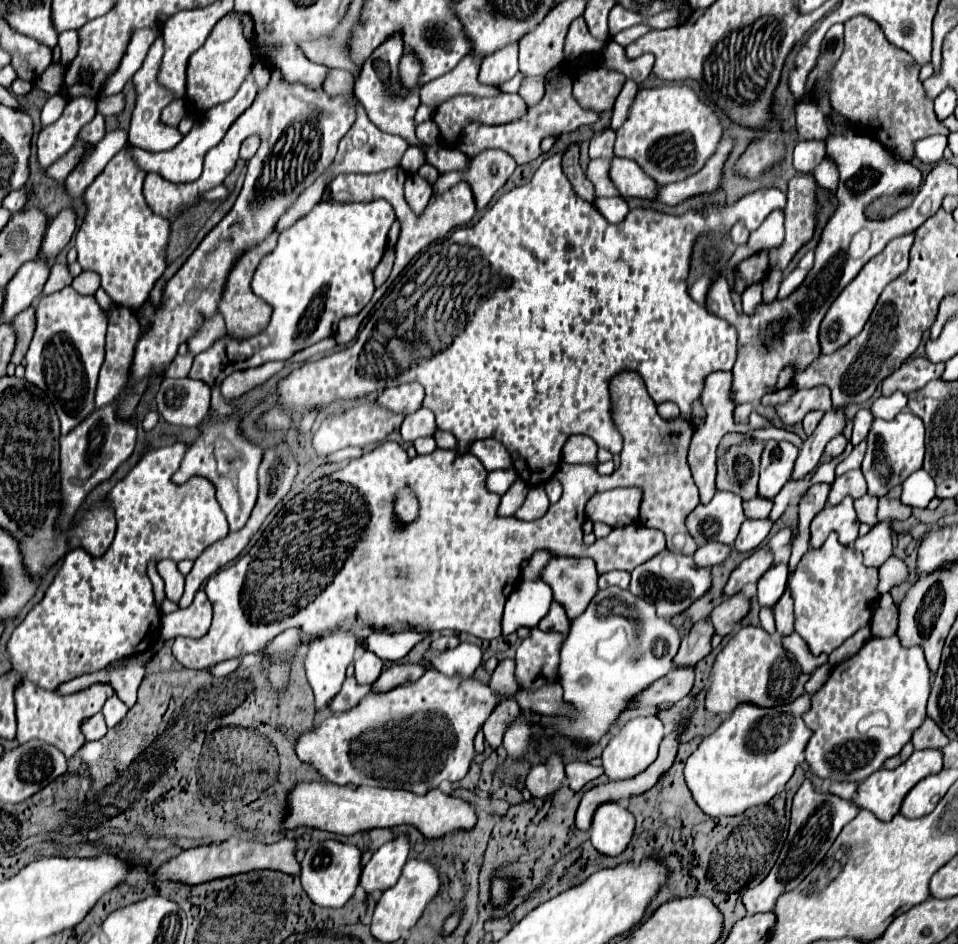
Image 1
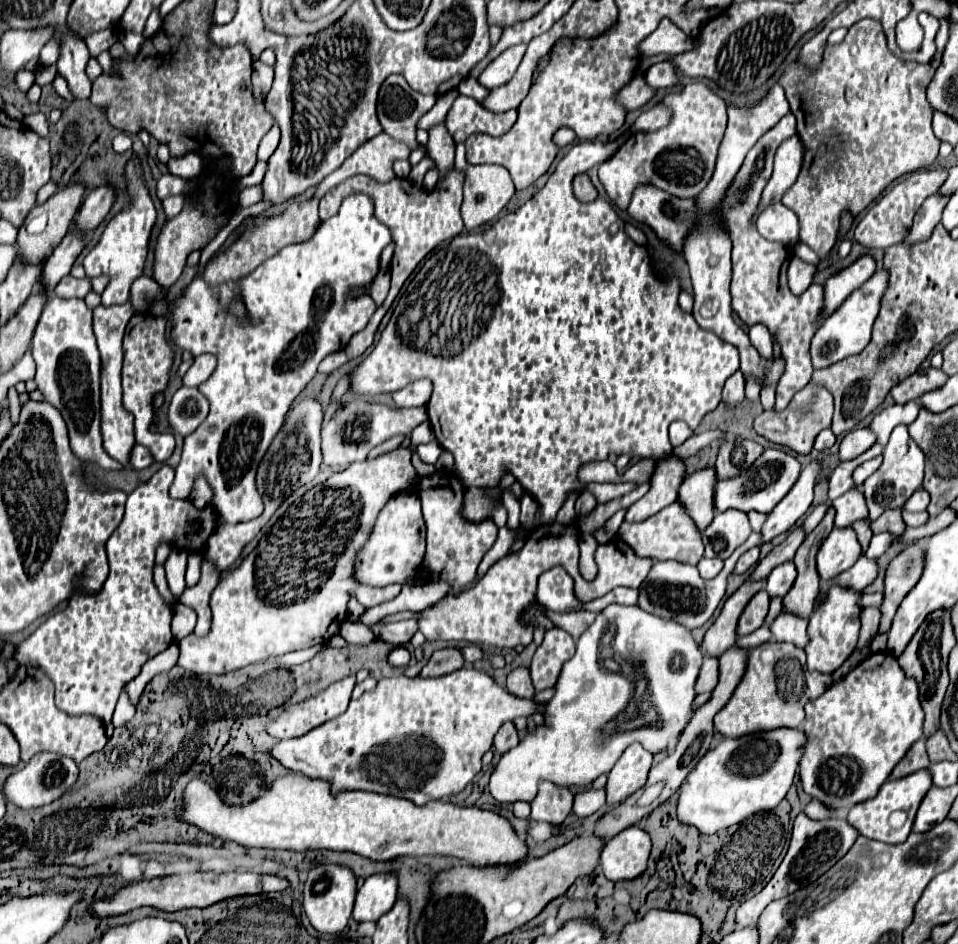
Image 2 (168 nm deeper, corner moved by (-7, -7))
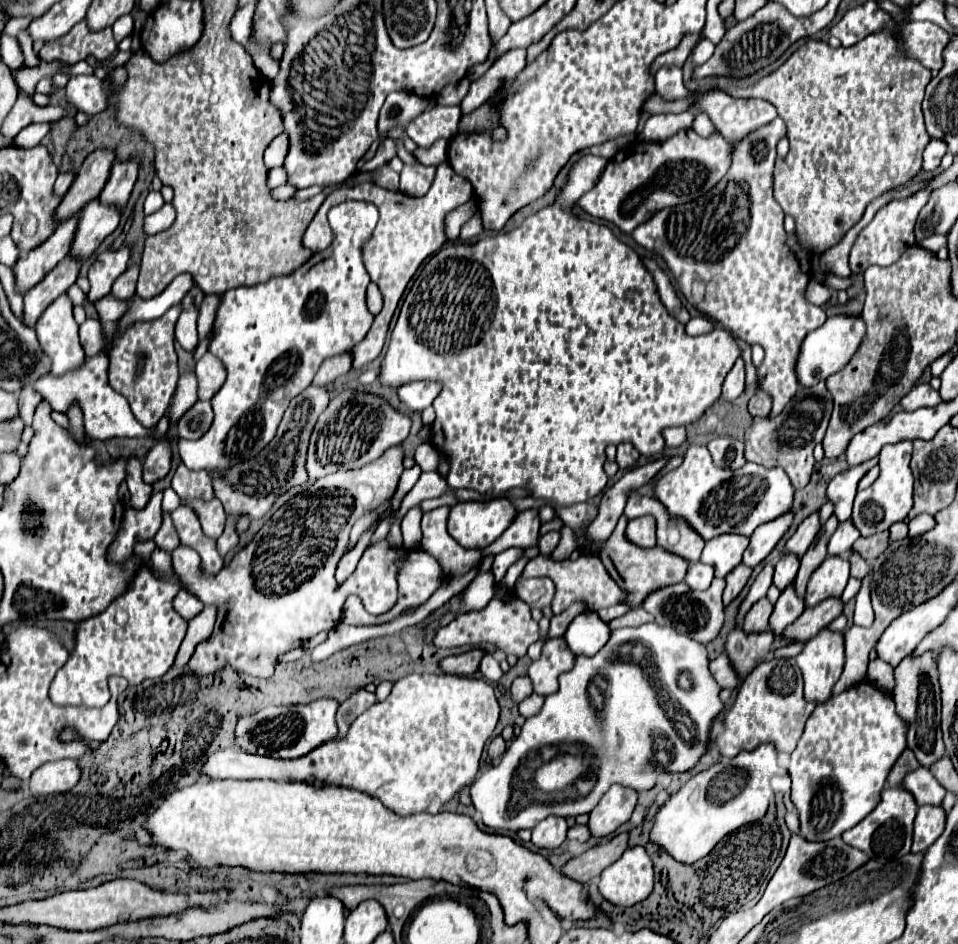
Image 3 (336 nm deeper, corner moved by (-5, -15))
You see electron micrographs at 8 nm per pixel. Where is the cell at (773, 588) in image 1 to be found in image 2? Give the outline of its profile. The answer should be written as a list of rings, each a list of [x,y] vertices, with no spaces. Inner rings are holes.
[[[786,561],[778,567],[774,567],[774,571],[768,575],[766,591],[770,593],[770,597],[774,597],[774,595],[784,597],[790,591],[794,579],[796,579],[796,567],[792,561]]]

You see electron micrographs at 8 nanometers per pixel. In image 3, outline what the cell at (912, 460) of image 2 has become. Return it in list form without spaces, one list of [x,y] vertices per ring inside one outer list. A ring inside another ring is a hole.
[[[906,439],[902,443],[886,445],[880,451],[880,477],[864,491],[858,491],[854,501],[852,521],[858,527],[862,537],[874,535],[878,531],[890,529],[892,523],[904,521],[912,509],[912,491],[914,491],[914,475],[910,471],[912,443]]]

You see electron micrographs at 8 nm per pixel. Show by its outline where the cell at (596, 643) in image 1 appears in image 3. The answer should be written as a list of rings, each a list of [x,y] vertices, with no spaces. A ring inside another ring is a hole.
[[[646,623],[640,627],[622,627],[610,631],[608,643],[592,657],[578,655],[576,663],[570,671],[562,673],[558,677],[558,691],[548,695],[544,701],[544,707],[538,715],[526,719],[522,725],[522,733],[510,743],[506,753],[502,755],[500,763],[496,763],[492,769],[482,773],[470,787],[472,803],[476,811],[482,813],[482,819],[492,829],[532,829],[540,819],[548,815],[560,815],[560,817],[578,817],[582,813],[590,813],[600,797],[610,789],[610,785],[620,783],[624,787],[632,787],[636,791],[644,791],[656,785],[658,777],[666,771],[664,765],[652,763],[654,757],[654,735],[662,733],[668,737],[668,741],[674,747],[674,757],[670,761],[670,771],[688,771],[692,769],[700,757],[706,753],[706,743],[710,739],[710,727],[714,717],[722,711],[722,701],[718,697],[720,687],[712,679],[708,671],[708,657],[706,647],[688,635],[682,635],[674,631],[672,627],[660,627],[656,623]],[[634,647],[646,647],[646,653],[652,659],[652,671],[644,671],[640,663],[626,659],[622,653],[630,653]],[[686,671],[690,673],[692,689],[684,691],[678,687],[676,679],[678,673]],[[600,673],[608,679],[608,699],[604,699],[602,709],[598,711],[588,695],[588,683],[592,677]],[[658,679],[660,687],[668,693],[672,701],[680,705],[680,709],[692,719],[696,727],[696,737],[688,743],[684,741],[678,731],[674,729],[672,721],[666,715],[664,705],[658,699],[658,691],[654,693],[654,687],[650,681]],[[578,743],[580,751],[578,755],[572,753],[560,753],[558,757],[542,759],[538,757],[538,751],[544,747],[564,747]],[[518,769],[532,769],[532,787],[540,791],[542,795],[554,795],[562,793],[564,787],[574,785],[580,777],[584,777],[588,771],[596,775],[596,785],[586,797],[578,799],[566,799],[562,803],[558,801],[530,801],[524,807],[512,807],[514,805],[514,775]]]

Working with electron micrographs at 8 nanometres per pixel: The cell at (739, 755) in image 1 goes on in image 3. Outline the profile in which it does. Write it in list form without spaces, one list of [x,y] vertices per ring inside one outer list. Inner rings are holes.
[[[770,743],[714,763],[670,795],[656,813],[650,839],[682,863],[706,857],[722,837],[766,815],[770,801],[774,801],[774,789],[770,787],[774,775],[788,775],[788,771],[778,763],[778,751]]]

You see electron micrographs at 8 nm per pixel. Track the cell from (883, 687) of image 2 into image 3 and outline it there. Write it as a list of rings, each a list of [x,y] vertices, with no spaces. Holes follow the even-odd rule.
[[[862,681],[850,687],[848,691],[830,697],[826,703],[816,705],[816,709],[806,721],[806,729],[798,741],[798,747],[790,755],[790,767],[788,767],[792,777],[792,803],[800,813],[802,837],[806,837],[808,841],[828,841],[860,823],[880,803],[880,793],[884,789],[886,777],[904,749],[906,749],[906,723],[898,719],[892,695],[874,687],[874,683]],[[824,785],[830,785],[832,789],[838,789],[842,793],[840,815],[832,813],[832,805],[822,801],[820,791]]]

